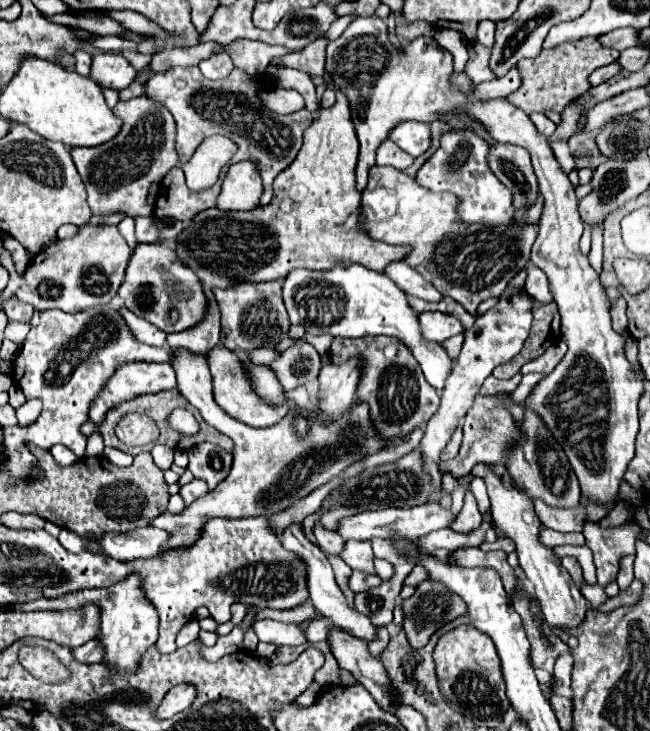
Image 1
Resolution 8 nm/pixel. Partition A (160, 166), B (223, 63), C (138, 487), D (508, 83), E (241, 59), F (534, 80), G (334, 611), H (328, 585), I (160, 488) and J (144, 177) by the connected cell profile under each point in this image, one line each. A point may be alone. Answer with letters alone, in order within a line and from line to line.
A J
B
C I
D
E
F
G H

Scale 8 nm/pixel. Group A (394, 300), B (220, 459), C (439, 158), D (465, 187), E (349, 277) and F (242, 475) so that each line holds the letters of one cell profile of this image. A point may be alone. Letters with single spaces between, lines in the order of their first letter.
A E
B
C D
F

